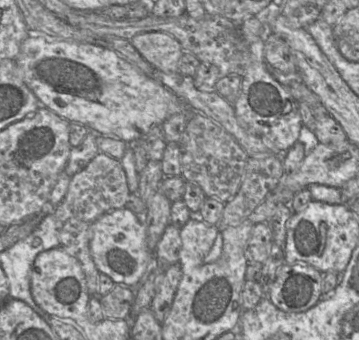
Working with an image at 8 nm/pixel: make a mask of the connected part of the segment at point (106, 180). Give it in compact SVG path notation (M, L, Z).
M99 151L85 168L71 177L64 198L53 209L60 246L81 264L90 297L98 296L100 274L90 252L91 226L103 214L125 207L129 194L121 161Z

